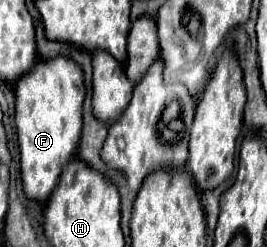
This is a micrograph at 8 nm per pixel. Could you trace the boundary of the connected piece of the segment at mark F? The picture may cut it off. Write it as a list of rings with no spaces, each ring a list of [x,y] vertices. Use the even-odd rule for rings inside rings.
[[[68,57],[38,61],[30,73],[16,81],[16,133],[20,147],[20,173],[24,191],[30,199],[46,201],[58,177],[78,149],[82,131],[82,103],[86,87],[82,67]]]

